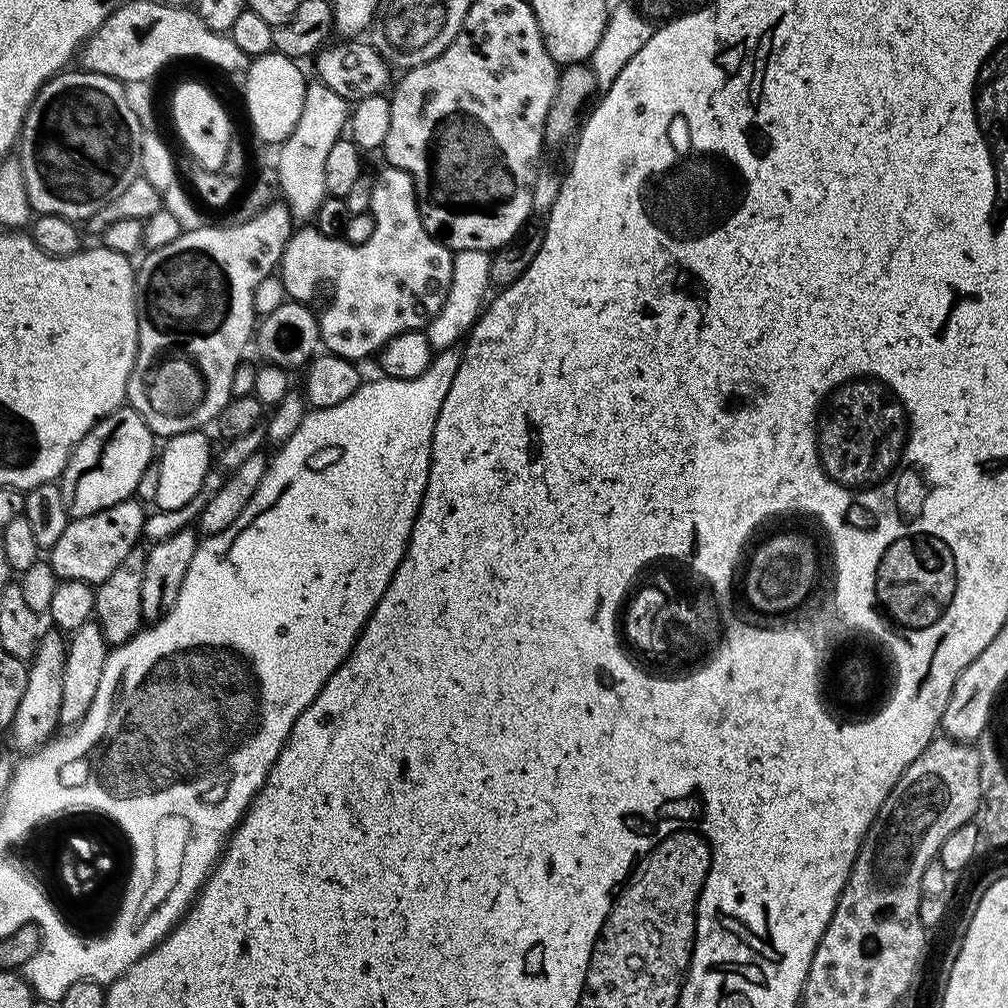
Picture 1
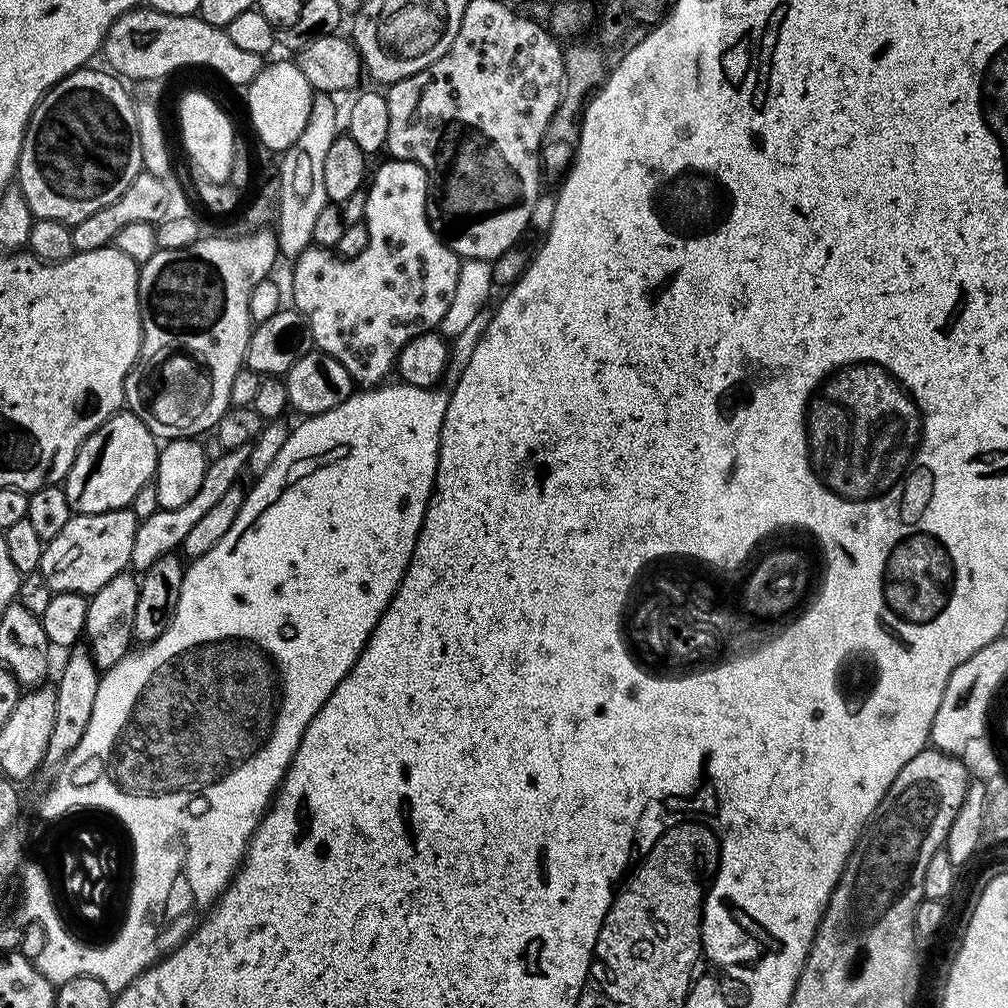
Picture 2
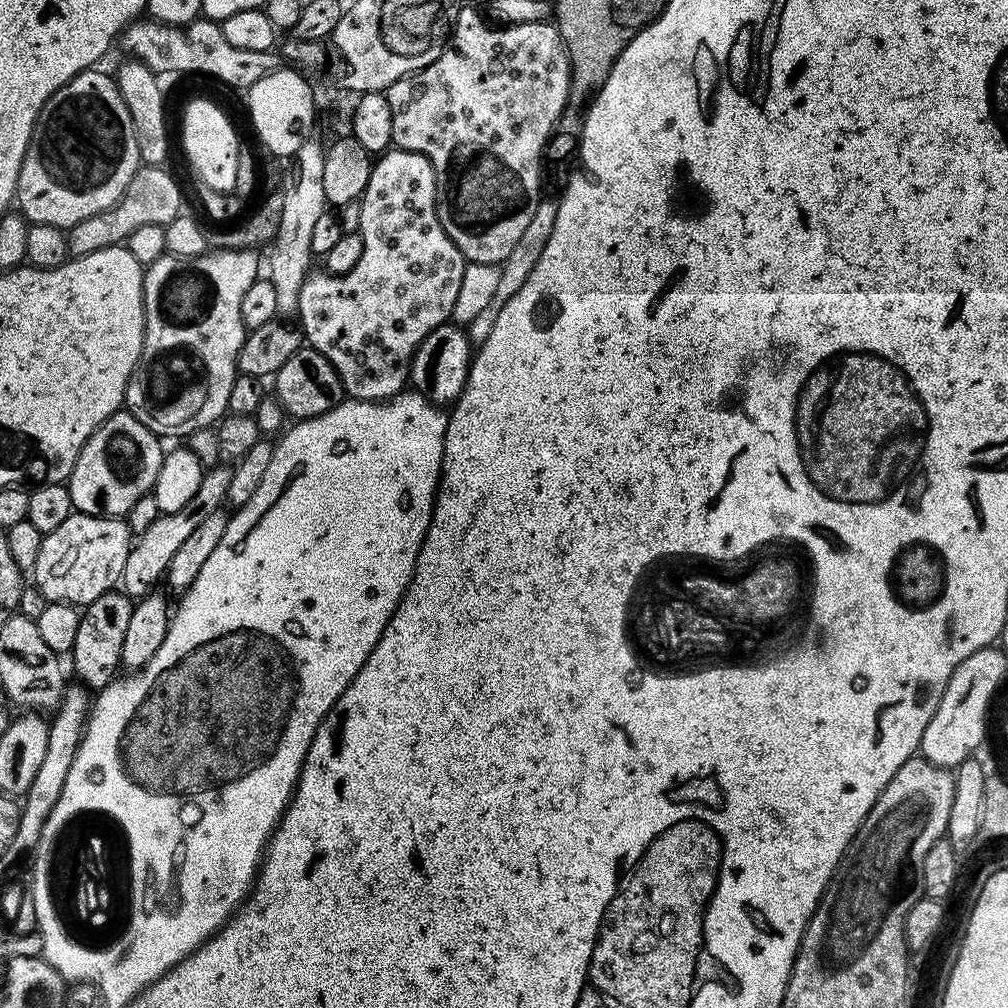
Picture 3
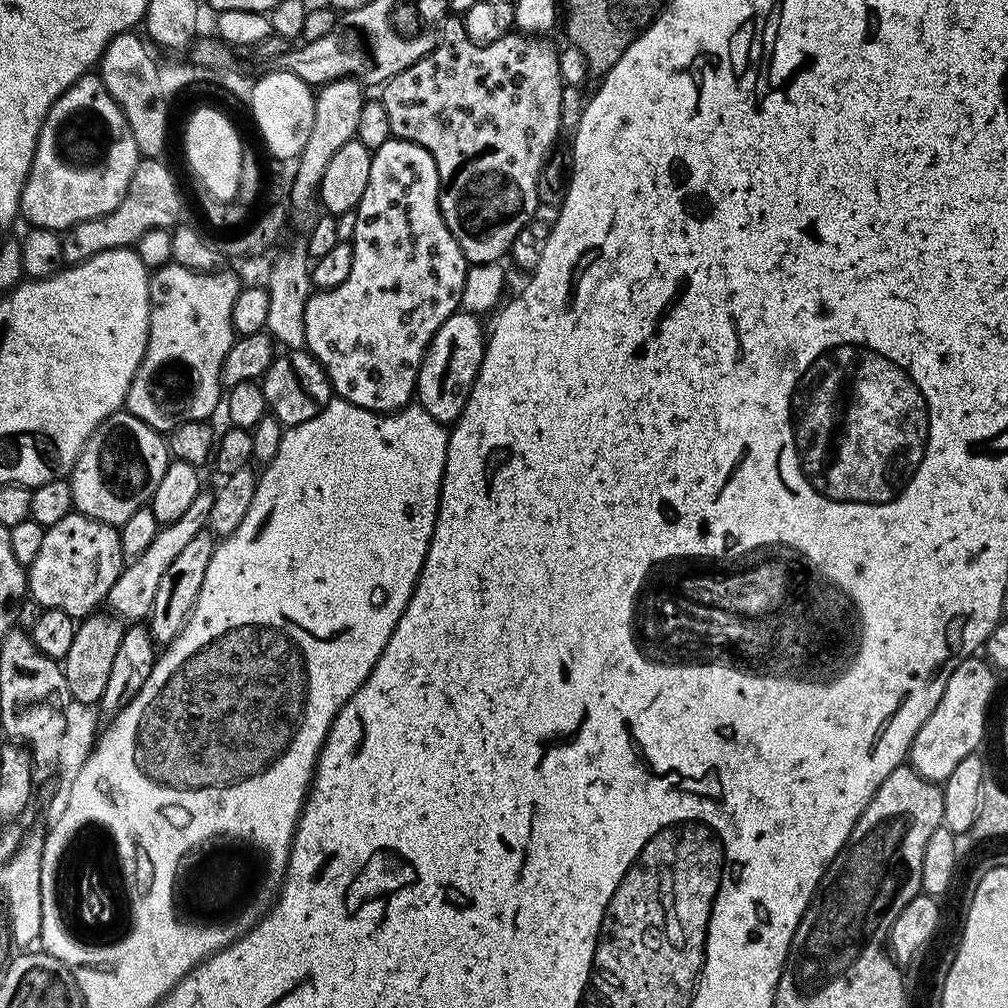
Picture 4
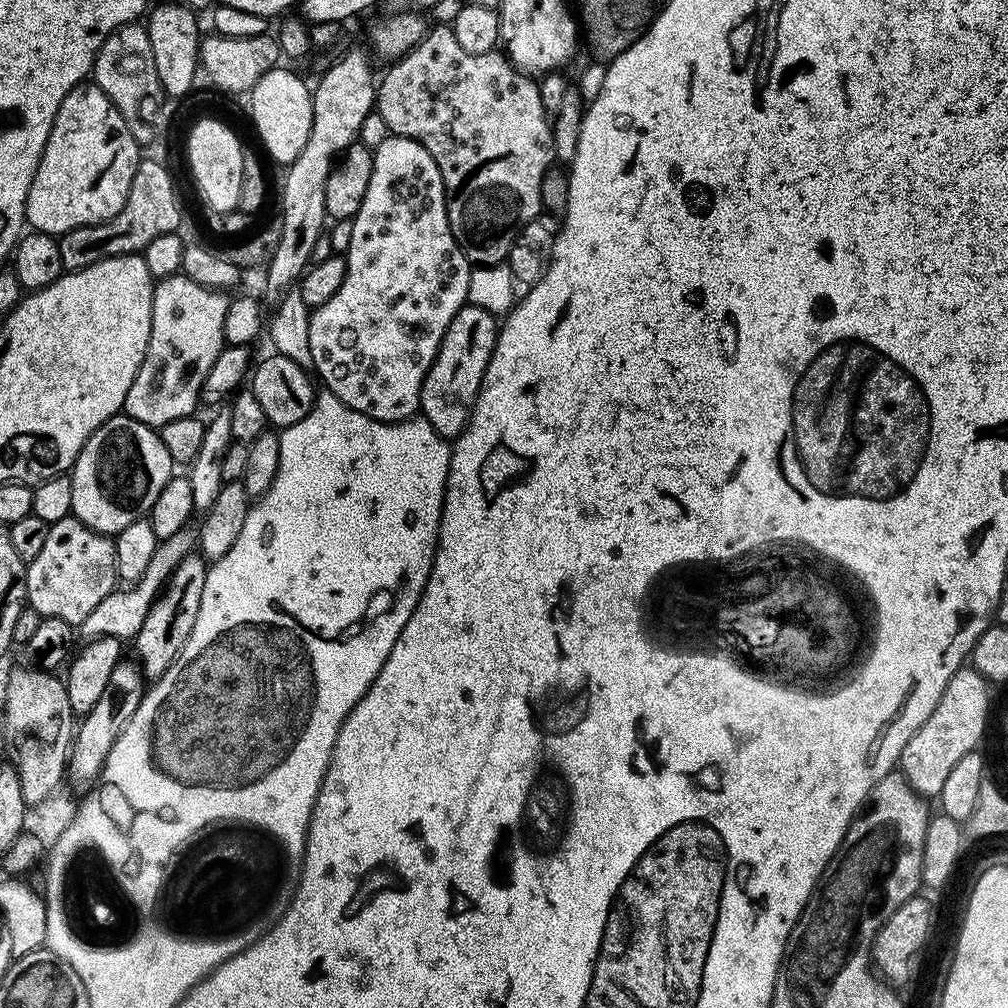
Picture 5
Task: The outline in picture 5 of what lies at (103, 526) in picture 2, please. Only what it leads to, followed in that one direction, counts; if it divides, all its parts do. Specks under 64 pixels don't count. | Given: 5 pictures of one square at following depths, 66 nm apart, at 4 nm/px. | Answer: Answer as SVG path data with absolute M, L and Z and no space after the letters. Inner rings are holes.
M73 515L49 527L38 558L26 564L27 607L42 618L62 618L73 626L80 625L117 584L113 541L90 530Z

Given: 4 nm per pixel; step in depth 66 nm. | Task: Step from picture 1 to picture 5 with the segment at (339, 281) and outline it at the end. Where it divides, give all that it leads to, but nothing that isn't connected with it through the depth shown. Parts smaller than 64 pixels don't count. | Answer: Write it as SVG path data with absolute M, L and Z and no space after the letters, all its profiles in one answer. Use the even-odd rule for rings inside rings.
M389 135L382 146L374 149L372 154L372 173L370 174L370 186L366 186L366 198L362 198L362 206L358 214L352 220L354 234L346 253L348 261L348 273L338 286L338 294L330 298L330 302L322 302L322 306L311 309L310 312L310 354L312 355L311 367L316 367L316 372L320 375L319 383L327 391L334 393L341 402L350 410L358 410L358 414L366 414L383 424L396 424L400 420L411 420L420 412L420 391L422 382L434 362L434 358L440 349L442 338L458 310L468 303L467 287L470 286L470 276L473 265L466 258L466 254L458 246L454 234L450 230L448 221L448 211L444 200L444 183L442 174L426 154L426 150L418 142L410 138Z

